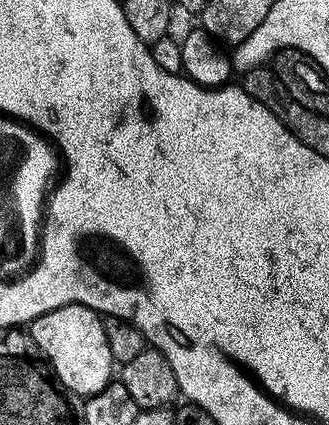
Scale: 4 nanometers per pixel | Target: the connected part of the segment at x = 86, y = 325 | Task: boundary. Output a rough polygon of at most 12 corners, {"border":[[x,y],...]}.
{"border":[[80,304],[32,321],[29,335],[81,398],[115,370],[100,313]]}

